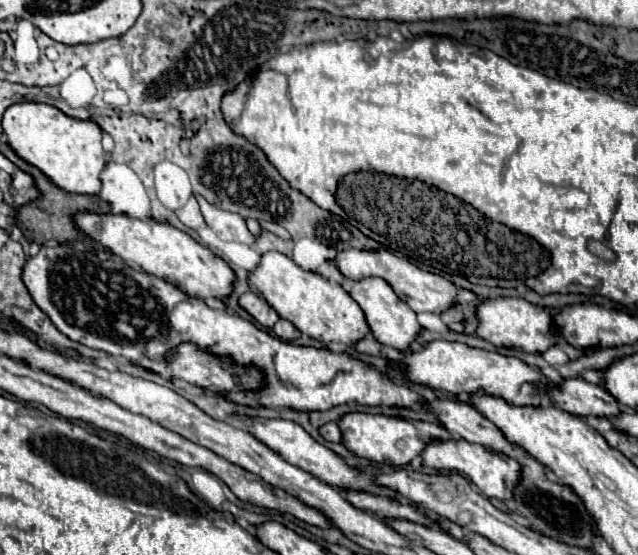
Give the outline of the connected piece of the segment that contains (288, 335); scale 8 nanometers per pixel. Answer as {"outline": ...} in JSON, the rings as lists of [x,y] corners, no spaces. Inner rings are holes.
{"outline":[[[280,319],[280,321],[274,325],[274,333],[276,333],[280,339],[284,339],[284,341],[294,341],[294,339],[300,337],[298,329],[296,329],[290,321],[286,321],[286,319]]]}

